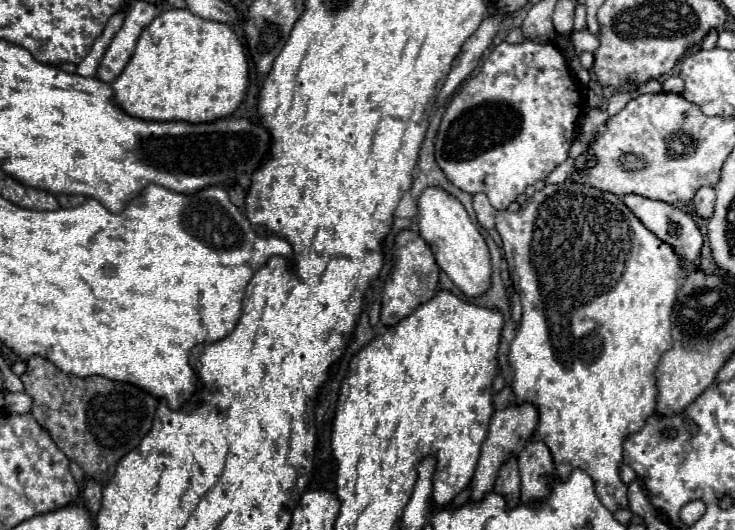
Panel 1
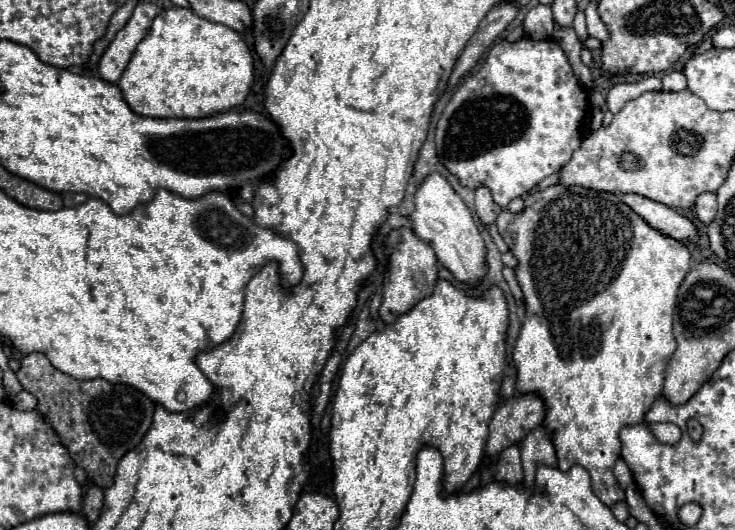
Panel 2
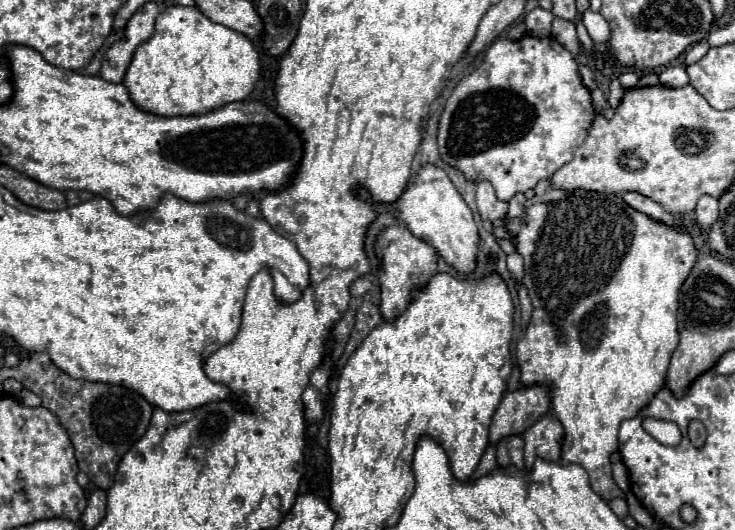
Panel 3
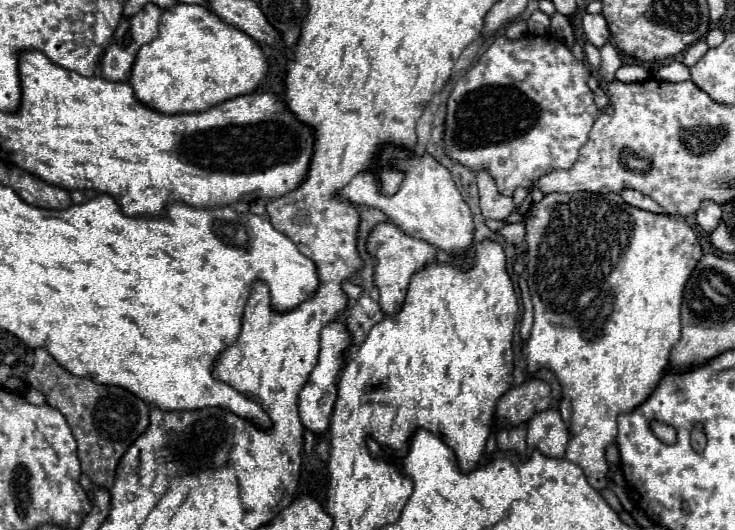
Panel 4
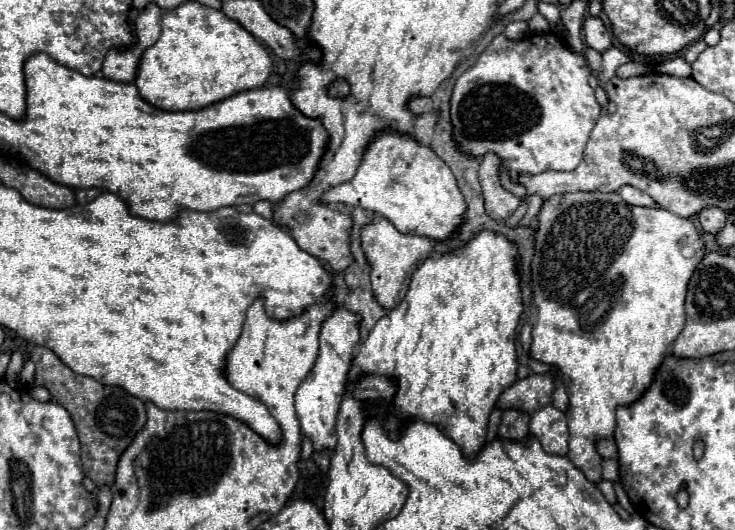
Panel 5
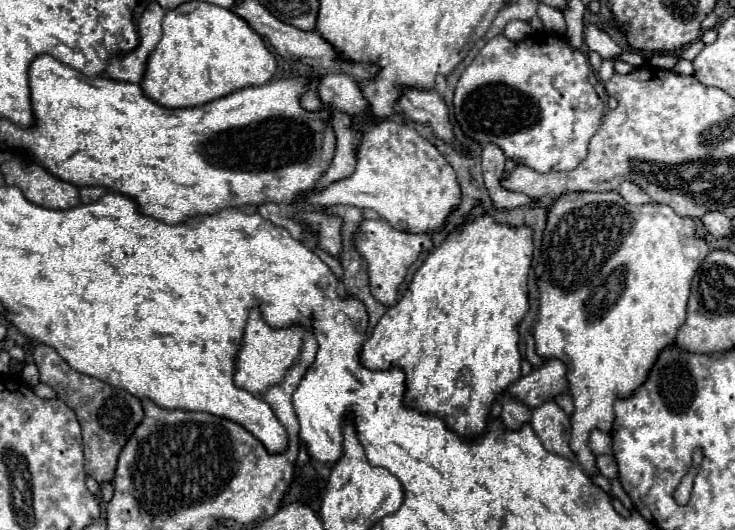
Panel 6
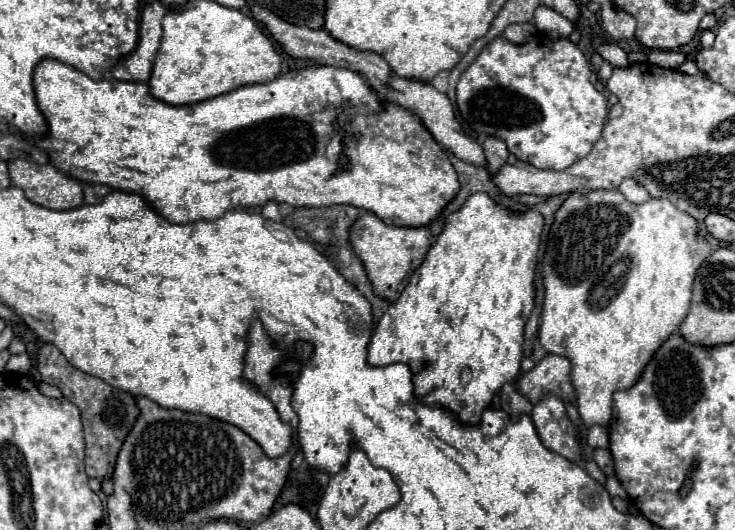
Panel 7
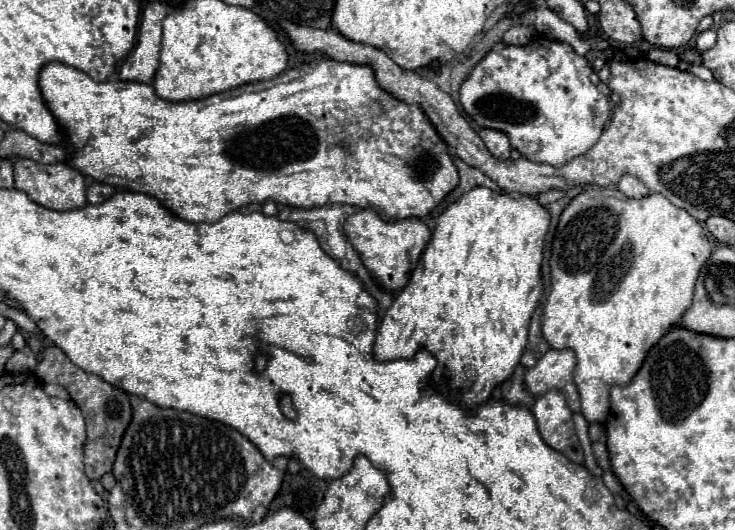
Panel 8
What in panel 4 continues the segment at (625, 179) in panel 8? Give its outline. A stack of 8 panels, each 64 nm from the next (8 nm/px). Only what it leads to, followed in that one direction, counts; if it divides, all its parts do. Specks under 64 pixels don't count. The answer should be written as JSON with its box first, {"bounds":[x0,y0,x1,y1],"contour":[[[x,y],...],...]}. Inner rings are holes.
{"bounds":[620,188,662,212],"contour":[[[626,188],[626,190],[620,192],[620,196],[624,198],[626,204],[632,204],[632,206],[636,206],[636,208],[644,208],[644,210],[648,210],[648,212],[662,212],[662,208],[660,208],[650,196],[646,196],[646,194],[638,192],[638,190]]]}

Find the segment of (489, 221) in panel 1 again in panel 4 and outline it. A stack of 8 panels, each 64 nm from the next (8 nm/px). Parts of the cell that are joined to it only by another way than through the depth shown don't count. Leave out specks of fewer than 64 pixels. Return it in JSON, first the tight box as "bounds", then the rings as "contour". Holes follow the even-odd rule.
{"bounds":[478,170,514,220],"contour":[[[480,170],[478,174],[478,190],[480,190],[480,208],[484,218],[492,220],[504,220],[512,214],[514,210],[514,200],[512,196],[502,196],[494,184],[494,178],[486,172]]]}

